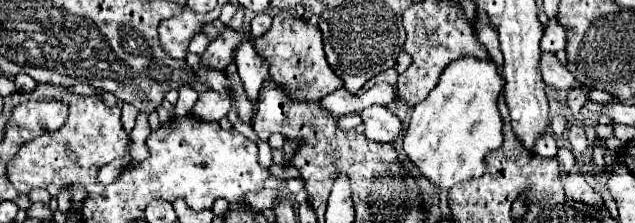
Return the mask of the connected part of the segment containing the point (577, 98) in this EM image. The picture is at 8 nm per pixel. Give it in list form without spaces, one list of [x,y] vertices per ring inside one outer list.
[[[570,89],[570,91],[566,93],[566,105],[568,105],[568,109],[570,109],[576,117],[580,117],[580,111],[582,111],[582,107],[584,107],[586,101],[588,101],[588,95],[586,95],[586,91],[582,91],[582,89]]]

